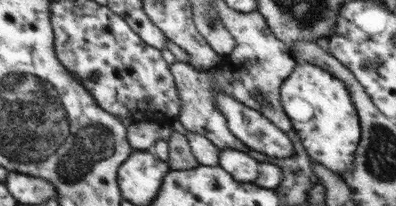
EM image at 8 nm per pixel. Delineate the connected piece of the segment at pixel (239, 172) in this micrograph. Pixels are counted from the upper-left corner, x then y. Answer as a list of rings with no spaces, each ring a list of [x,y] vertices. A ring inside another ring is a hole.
[[[219,149],[219,166],[238,182],[253,183],[259,174],[259,164],[250,155],[238,149]]]

